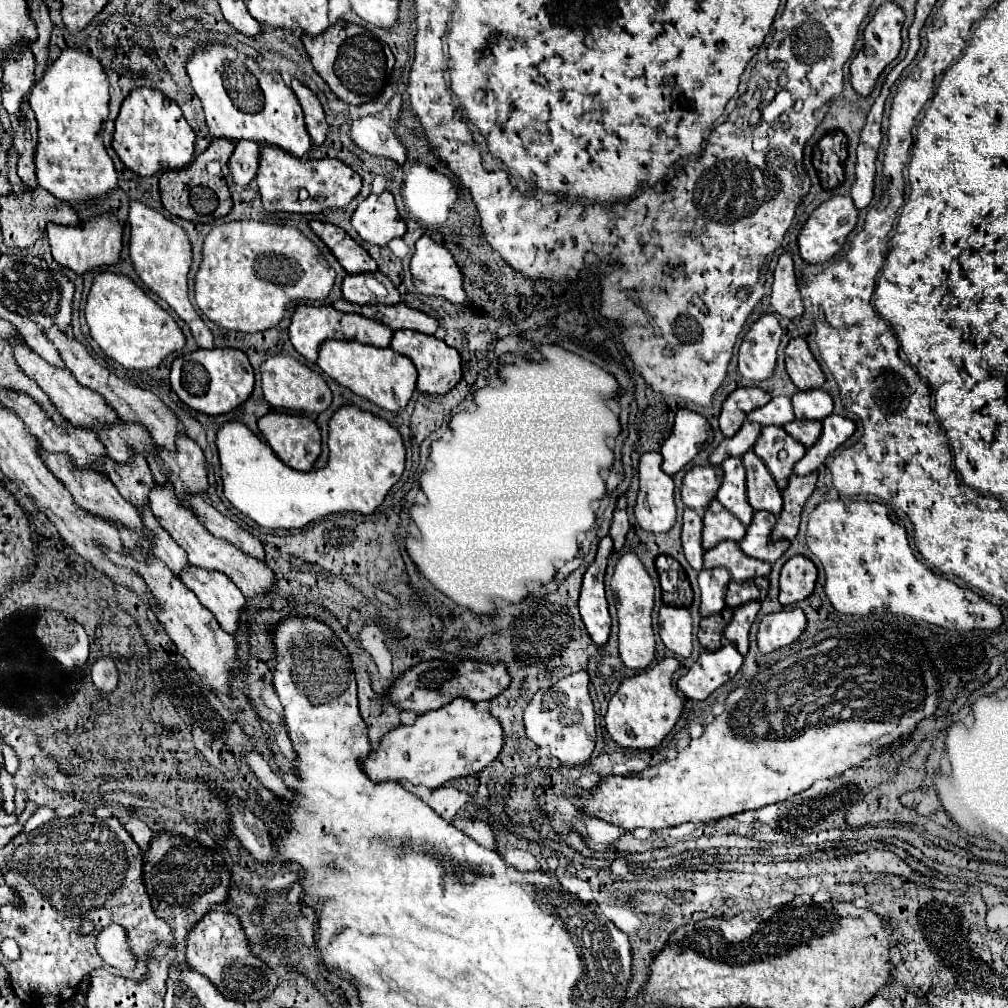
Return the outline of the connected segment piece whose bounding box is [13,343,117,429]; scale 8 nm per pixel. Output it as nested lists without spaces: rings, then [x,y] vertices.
[[[15,343],[13,345],[13,355],[15,359],[19,361],[19,367],[25,371],[27,377],[35,379],[37,385],[47,393],[49,401],[55,405],[55,409],[71,423],[77,423],[77,425],[85,425],[89,429],[95,429],[95,421],[117,421],[117,413],[111,411],[111,407],[103,401],[103,397],[99,397],[99,393],[93,393],[91,389],[79,385],[75,381],[75,377],[67,371],[67,369],[59,369],[59,367],[53,367],[49,365],[47,361],[43,361],[35,351],[31,351],[29,347],[21,345],[21,343]]]

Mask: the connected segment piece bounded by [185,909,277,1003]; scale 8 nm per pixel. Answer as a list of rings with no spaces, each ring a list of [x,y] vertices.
[[[219,909],[209,911],[205,917],[199,919],[199,923],[193,925],[191,933],[187,935],[185,957],[191,967],[209,977],[209,981],[215,983],[215,987],[221,989],[223,995],[229,999],[237,999],[243,1003],[257,1003],[269,997],[277,987],[275,973],[251,953],[237,917],[227,911]]]

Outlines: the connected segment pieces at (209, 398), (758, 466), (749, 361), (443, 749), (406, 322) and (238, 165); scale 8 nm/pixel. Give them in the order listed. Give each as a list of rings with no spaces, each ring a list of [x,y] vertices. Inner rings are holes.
[[[197,349],[181,355],[171,365],[171,387],[183,403],[207,415],[221,415],[241,405],[253,391],[255,377],[247,355],[239,349]]]
[[[747,451],[743,455],[743,465],[747,469],[747,497],[749,503],[755,511],[769,511],[773,515],[777,515],[781,511],[783,499],[781,499],[781,491],[777,489],[771,473],[767,471],[765,463],[755,457],[753,451]]]
[[[775,315],[759,317],[739,347],[739,373],[751,381],[773,375],[775,353],[781,343],[781,327]]]
[[[457,697],[451,703],[439,707],[437,711],[429,711],[425,715],[419,715],[413,725],[401,725],[387,735],[381,737],[379,745],[371,749],[365,761],[361,761],[365,773],[369,779],[385,783],[385,781],[397,781],[397,783],[411,783],[411,785],[425,785],[429,789],[437,789],[445,785],[451,779],[473,775],[481,769],[485,769],[501,751],[503,745],[503,729],[499,721],[489,711],[477,711],[469,699]]]
[[[337,299],[333,303],[333,307],[337,311],[345,311],[345,313],[359,313],[363,317],[375,319],[387,327],[391,327],[393,331],[397,329],[411,329],[411,331],[419,331],[425,335],[433,335],[437,331],[437,321],[421,311],[415,311],[411,307],[407,307],[405,303],[397,303],[397,305],[351,305],[345,299]]]
[[[237,141],[235,151],[229,159],[229,171],[235,185],[247,187],[247,183],[257,175],[259,145],[253,141]]]

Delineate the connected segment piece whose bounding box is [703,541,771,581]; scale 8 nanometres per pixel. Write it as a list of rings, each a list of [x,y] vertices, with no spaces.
[[[723,541],[723,543],[715,545],[713,549],[705,551],[703,561],[705,561],[707,569],[713,569],[713,567],[727,569],[731,573],[733,581],[747,581],[751,577],[763,577],[763,575],[769,575],[769,571],[771,571],[769,563],[747,557],[739,549],[739,543],[735,543],[735,541]]]

